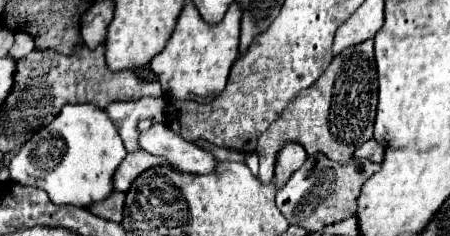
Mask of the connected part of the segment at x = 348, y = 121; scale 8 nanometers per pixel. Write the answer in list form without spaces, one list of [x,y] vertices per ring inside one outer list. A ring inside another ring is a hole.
[[[373,40],[349,46],[333,58],[327,70],[315,84],[301,90],[283,110],[283,114],[259,136],[259,180],[269,182],[273,178],[275,154],[283,142],[299,142],[307,154],[323,152],[331,160],[345,162],[353,156],[355,146],[361,146],[373,136],[373,122],[377,110],[377,66],[373,58]]]

